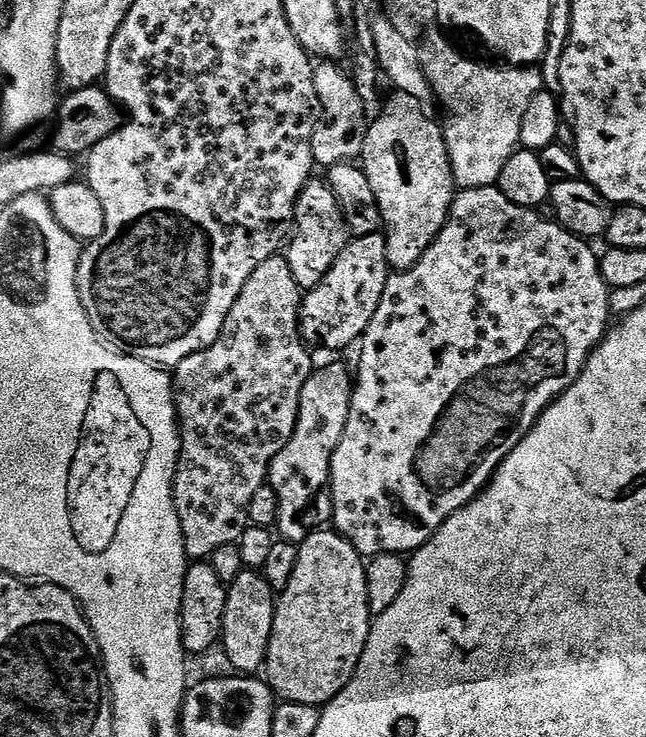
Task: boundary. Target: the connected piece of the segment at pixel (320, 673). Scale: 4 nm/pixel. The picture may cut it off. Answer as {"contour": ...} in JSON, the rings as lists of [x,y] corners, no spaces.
{"contour":[[[309,531],[305,535],[296,554],[294,574],[290,574],[286,590],[279,593],[276,601],[274,626],[268,647],[266,680],[281,701],[323,706],[344,689],[346,682],[350,682],[366,650],[374,619],[372,611],[368,609],[365,567],[365,561],[356,551],[356,547],[339,532]]]}

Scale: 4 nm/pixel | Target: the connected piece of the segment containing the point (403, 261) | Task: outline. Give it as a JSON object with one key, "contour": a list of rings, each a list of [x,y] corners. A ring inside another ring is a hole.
{"contour":[[[393,91],[387,97],[383,112],[376,121],[367,125],[364,133],[362,167],[374,190],[374,198],[380,207],[380,219],[384,225],[386,254],[393,269],[412,268],[426,254],[452,212],[452,200],[458,191],[456,179],[452,176],[452,159],[448,156],[448,145],[444,142],[444,130],[427,116],[425,109],[414,98]]]}

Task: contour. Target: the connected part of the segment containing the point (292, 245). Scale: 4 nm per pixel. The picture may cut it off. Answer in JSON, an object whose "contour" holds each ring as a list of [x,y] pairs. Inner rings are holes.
{"contour":[[[323,179],[309,180],[296,200],[294,231],[286,244],[288,265],[301,290],[309,290],[322,282],[323,276],[334,266],[335,259],[349,241],[348,225],[340,213],[332,188]]]}

